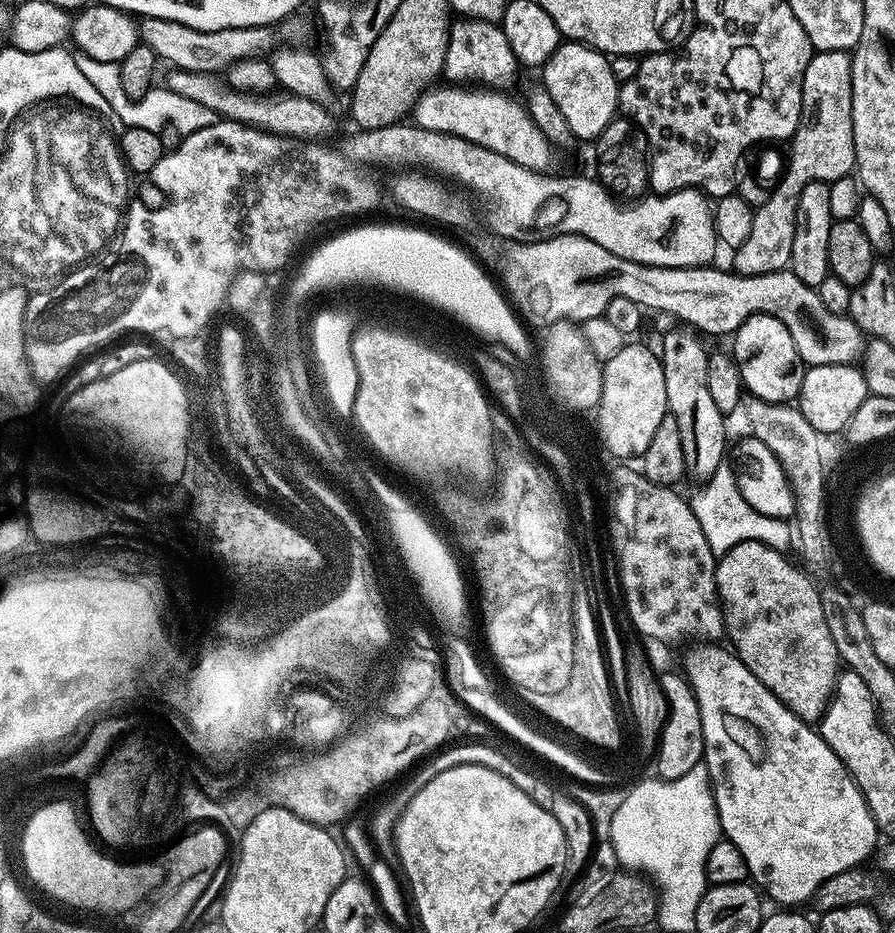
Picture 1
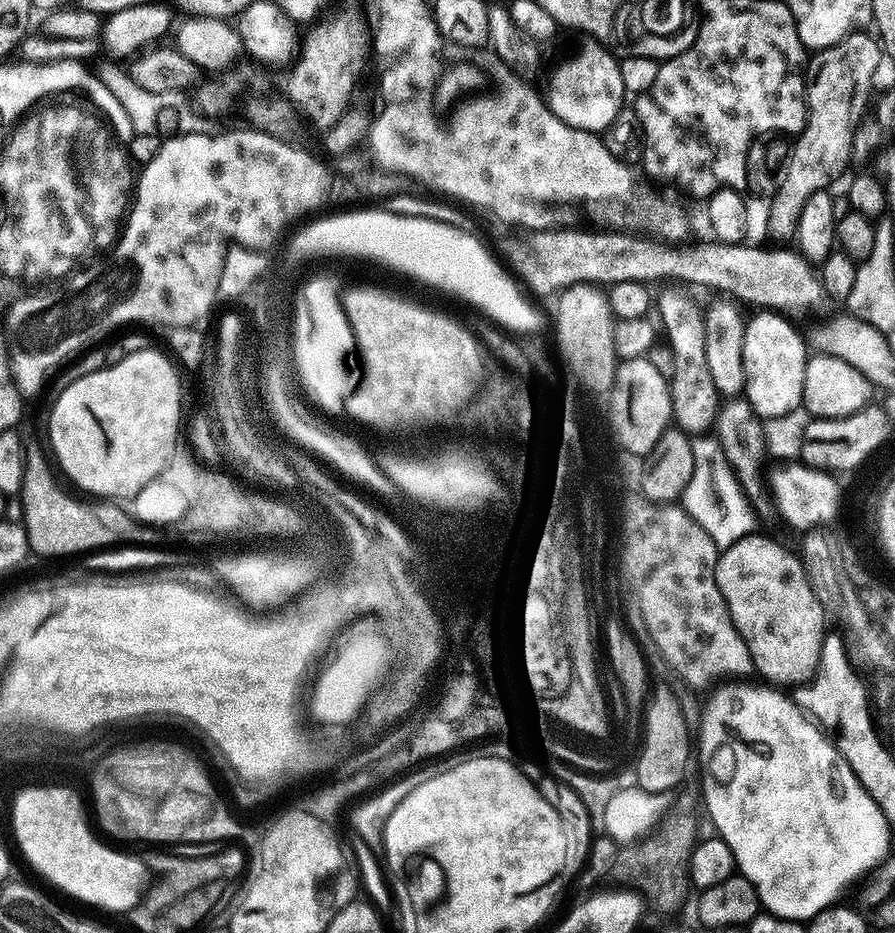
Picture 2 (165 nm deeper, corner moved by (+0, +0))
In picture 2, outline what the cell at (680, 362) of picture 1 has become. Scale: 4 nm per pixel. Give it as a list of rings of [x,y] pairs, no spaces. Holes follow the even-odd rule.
[[[684,286],[664,288],[654,300],[662,332],[668,335],[668,344],[672,347],[672,356],[676,359],[676,373],[671,373],[672,410],[674,420],[685,433],[704,432],[716,424],[716,414],[720,410],[722,397],[716,391],[714,378],[710,376],[710,366],[706,360],[706,326],[704,325],[704,308],[696,305],[689,289]]]

